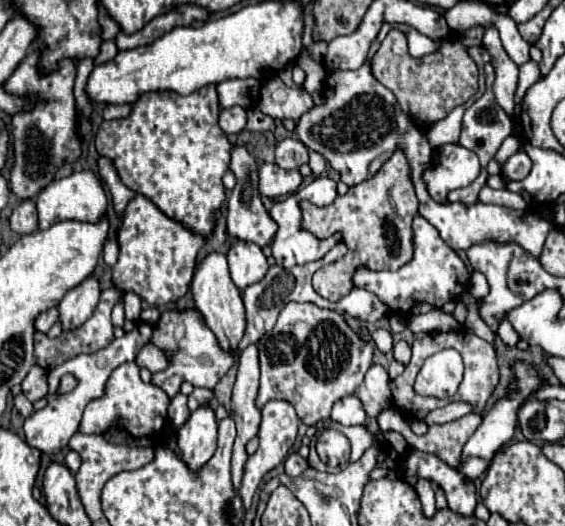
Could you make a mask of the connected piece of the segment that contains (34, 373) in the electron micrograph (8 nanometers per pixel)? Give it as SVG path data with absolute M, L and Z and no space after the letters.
M32 366L26 378L22 380L22 392L30 402L36 402L46 396L48 384L46 384L46 370L40 366Z

